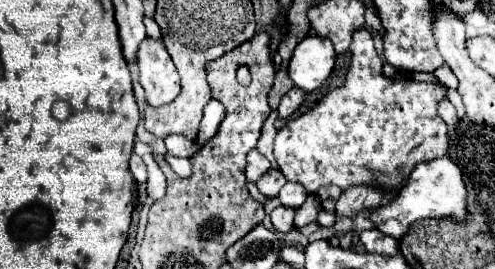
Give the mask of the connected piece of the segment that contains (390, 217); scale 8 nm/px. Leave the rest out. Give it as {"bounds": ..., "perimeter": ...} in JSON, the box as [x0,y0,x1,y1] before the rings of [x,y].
{"bounds":[370,157,468,239],"perimeter":[[[450,157],[432,159],[428,163],[416,165],[408,183],[404,183],[404,187],[400,189],[400,195],[396,199],[392,199],[388,205],[374,209],[370,219],[376,223],[376,229],[380,229],[382,233],[386,233],[394,239],[400,239],[408,231],[408,225],[416,219],[450,217],[456,223],[464,223],[468,219],[466,193],[468,191],[466,191],[466,183],[462,179],[460,167]]]}

